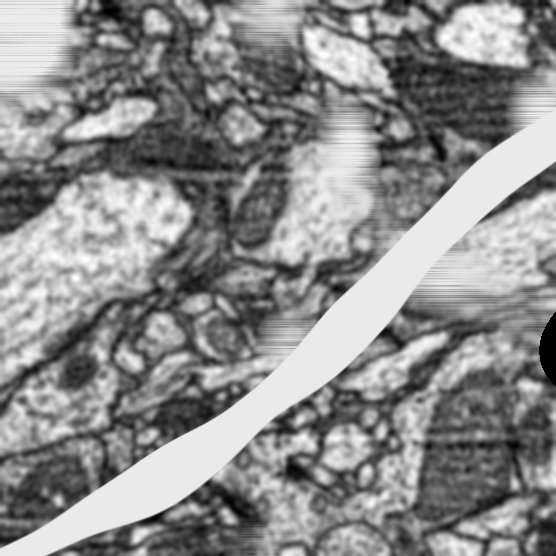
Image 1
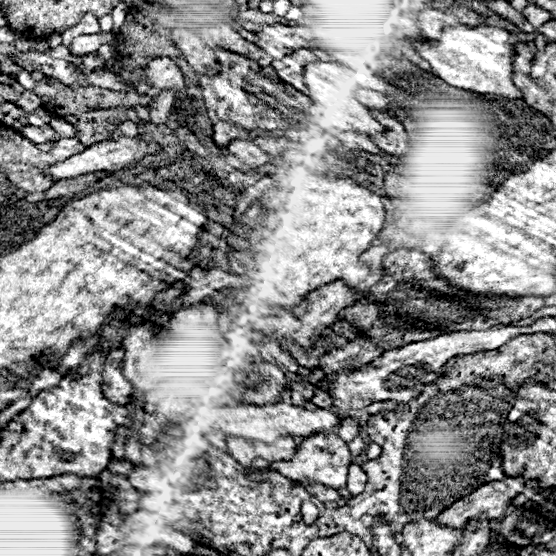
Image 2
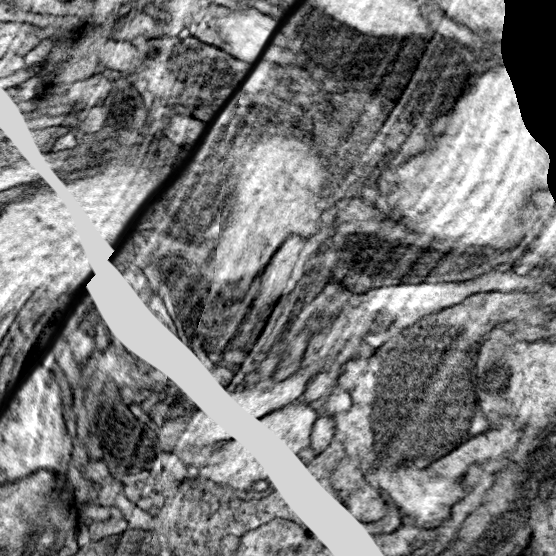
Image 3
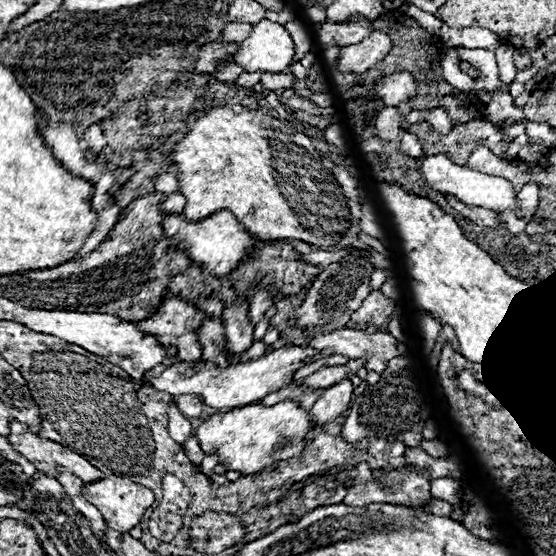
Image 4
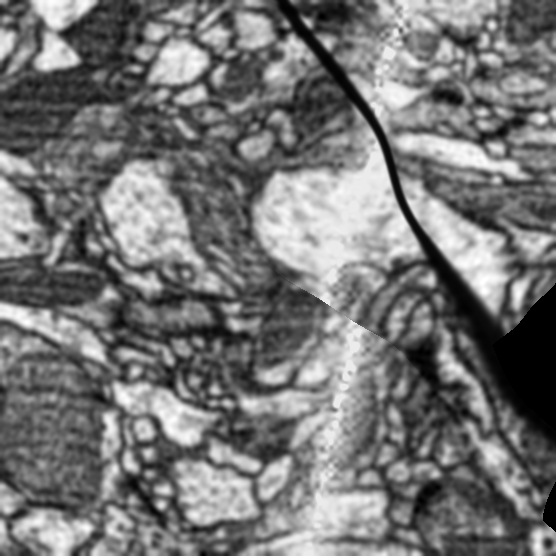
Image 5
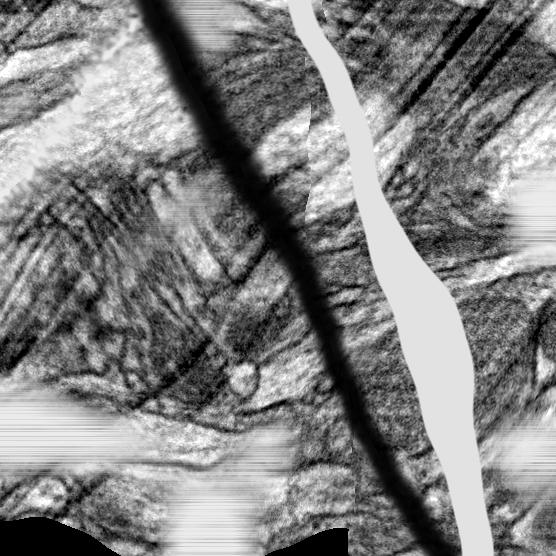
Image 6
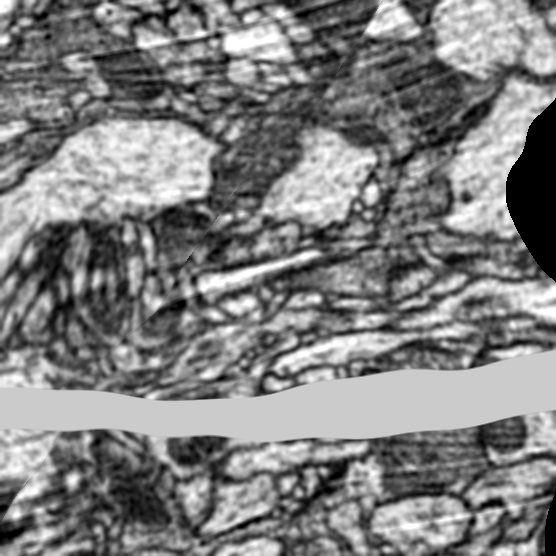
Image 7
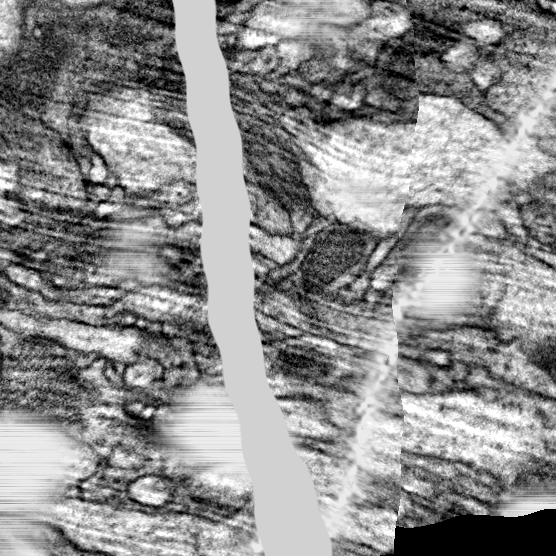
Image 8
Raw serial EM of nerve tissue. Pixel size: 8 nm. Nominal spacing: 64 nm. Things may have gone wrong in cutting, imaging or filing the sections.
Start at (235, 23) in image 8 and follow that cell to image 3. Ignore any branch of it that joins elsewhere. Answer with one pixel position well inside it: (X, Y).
(280, 56)

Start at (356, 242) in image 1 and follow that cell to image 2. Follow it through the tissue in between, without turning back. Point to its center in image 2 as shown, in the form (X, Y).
(373, 257)

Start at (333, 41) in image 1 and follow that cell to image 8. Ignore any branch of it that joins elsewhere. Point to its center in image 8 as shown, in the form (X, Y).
(269, 23)

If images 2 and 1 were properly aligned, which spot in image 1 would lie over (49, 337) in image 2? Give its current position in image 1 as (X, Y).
(57, 301)

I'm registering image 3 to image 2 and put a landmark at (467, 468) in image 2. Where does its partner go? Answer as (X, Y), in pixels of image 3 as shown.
(446, 422)

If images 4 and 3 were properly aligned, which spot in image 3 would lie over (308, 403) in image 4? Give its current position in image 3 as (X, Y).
(186, 463)

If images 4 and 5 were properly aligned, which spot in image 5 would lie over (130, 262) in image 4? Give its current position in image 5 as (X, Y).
(94, 279)

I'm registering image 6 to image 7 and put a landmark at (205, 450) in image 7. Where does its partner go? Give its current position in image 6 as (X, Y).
(259, 340)

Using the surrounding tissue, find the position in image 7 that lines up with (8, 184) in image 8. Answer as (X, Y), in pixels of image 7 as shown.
(462, 186)

